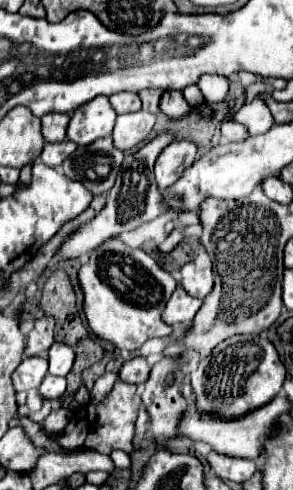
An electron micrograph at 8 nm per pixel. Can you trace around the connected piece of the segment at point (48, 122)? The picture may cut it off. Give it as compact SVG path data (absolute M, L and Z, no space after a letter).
M51 113L45 115L43 119L43 137L47 143L59 143L67 139L67 125L69 125L69 115L67 113Z

